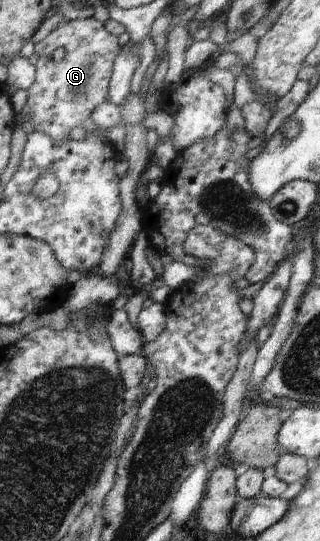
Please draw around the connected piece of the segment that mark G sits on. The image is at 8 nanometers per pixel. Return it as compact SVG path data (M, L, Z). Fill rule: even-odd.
M92 17L82 20L66 20L62 21L48 37L35 44L34 51L39 55L36 64L37 76L28 90L28 100L26 102L31 109L31 123L34 129L47 133L54 140L59 142L71 140L70 129L76 127L76 125L80 126L80 123L86 117L91 117L93 111L109 99L109 85L113 77L117 57L121 53L118 37L108 33L104 23ZM60 47L65 51L65 56L59 62L56 62L52 51L56 51Z

